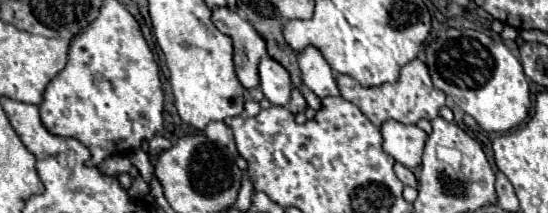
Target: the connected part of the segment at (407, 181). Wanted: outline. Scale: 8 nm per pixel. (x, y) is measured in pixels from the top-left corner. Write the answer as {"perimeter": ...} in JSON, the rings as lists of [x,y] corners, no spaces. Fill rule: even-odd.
{"perimeter":[[[394,163],[394,171],[396,171],[396,177],[398,177],[404,185],[416,187],[416,177],[412,175],[412,171],[410,171],[408,167],[404,167],[402,163]]]}

